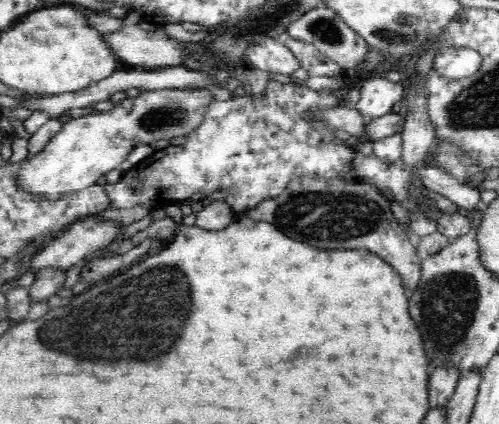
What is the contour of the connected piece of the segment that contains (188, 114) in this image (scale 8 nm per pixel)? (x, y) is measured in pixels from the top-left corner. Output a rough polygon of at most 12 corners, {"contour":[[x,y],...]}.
{"contour":[[209,88],[141,90],[69,120],[19,164],[17,186],[55,202],[129,154],[189,136]]}

